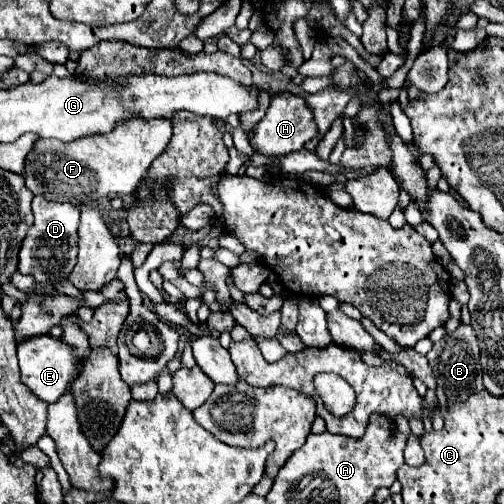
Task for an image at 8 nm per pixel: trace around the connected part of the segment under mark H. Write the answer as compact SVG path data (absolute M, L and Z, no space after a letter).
M280 90L280 92L276 92L276 96L272 96L272 102L270 102L270 108L266 110L266 116L256 124L250 144L260 154L284 156L284 154L290 154L294 150L302 150L304 144L316 136L318 136L318 126L314 122L314 112L308 106L308 102L300 94Z

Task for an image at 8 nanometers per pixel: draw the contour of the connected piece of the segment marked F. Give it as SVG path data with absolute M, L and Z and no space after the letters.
M166 118L132 120L132 124L120 124L116 132L108 136L84 136L72 142L38 138L24 162L24 180L34 194L42 194L54 202L70 202L74 206L96 202L100 198L118 194L132 194L146 170L156 160L172 136L172 124Z

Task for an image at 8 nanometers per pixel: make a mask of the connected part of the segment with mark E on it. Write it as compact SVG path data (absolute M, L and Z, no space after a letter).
M50 334L34 336L30 340L24 340L18 344L18 363L22 382L32 390L34 396L40 400L52 404L56 402L64 392L68 392L72 380L78 376L78 358L72 346L62 342L62 338L54 338Z

